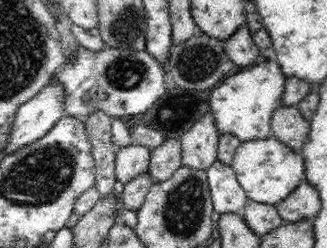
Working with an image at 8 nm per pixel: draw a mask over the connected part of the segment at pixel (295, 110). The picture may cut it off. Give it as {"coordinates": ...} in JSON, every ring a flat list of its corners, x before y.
{"coordinates":[[298,105,282,106,275,110,271,126,272,136,300,154,309,135,310,122,302,117]]}

